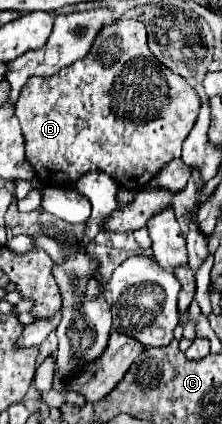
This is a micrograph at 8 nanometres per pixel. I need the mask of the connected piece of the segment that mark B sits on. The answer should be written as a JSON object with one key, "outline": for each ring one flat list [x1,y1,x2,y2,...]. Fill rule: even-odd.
{"outline":[[120,18,108,26,102,26,102,30,98,32,98,36,94,38,88,54,62,68,60,72,52,74,52,76,34,76,26,82,26,86,22,88,20,92,20,98,16,102,16,116,22,124,22,130,24,130,24,138,26,138,26,156,28,156,28,162,32,164,32,168,36,170,36,176,42,184,46,186,64,186,64,182,76,182,76,178,84,176,86,172,92,172,92,170,104,170,106,174,110,174,122,188,128,188,128,190,140,190,144,188,144,184,148,184,158,172,162,166,166,166,168,162,180,158,180,150,182,150,182,142,186,140,186,136,190,134,194,122,196,122,196,116,198,116,198,110,200,110,200,98,196,96,196,92,178,76,178,74,172,74,166,66,162,66,156,58,152,58,152,52,148,50,148,44,146,44,146,30,144,30,144,24,138,22,138,20,128,20,128,18]]}

